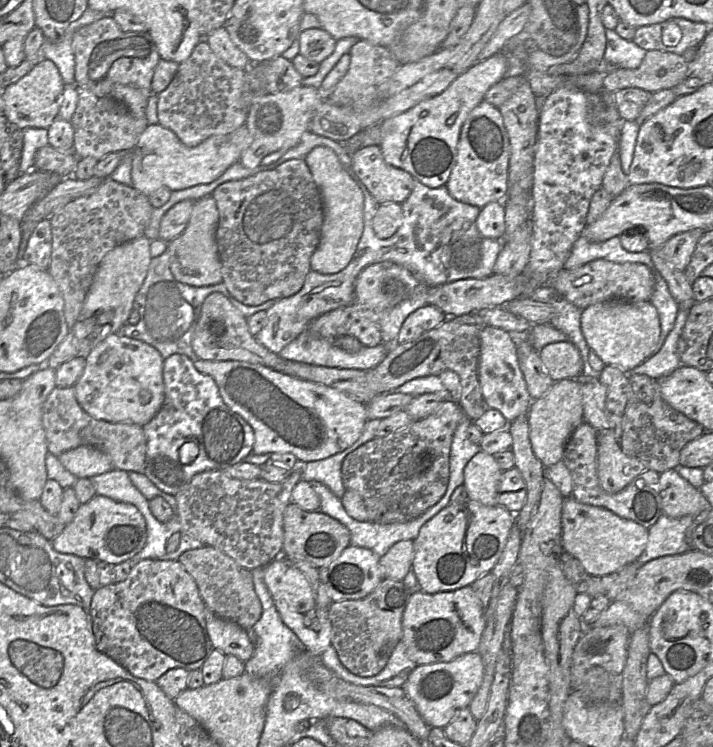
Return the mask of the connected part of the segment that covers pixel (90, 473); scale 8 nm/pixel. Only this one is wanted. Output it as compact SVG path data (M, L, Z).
M83 445L63 452L58 460L77 478L91 478L113 469L110 458L99 449Z

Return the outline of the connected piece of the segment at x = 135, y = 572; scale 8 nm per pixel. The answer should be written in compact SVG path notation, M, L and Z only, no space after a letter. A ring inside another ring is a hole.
M154 559L134 565L125 580L95 590L88 610L97 650L134 677L152 682L173 668L201 670L214 649L206 630L207 611L194 579L178 560Z

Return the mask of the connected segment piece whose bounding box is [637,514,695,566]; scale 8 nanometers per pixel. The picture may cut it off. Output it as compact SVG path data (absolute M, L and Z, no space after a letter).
M662 514L658 521L648 529L648 542L638 564L667 555L683 554L689 551L690 543L686 539L686 530L692 524L695 516L687 515L681 518L670 518Z

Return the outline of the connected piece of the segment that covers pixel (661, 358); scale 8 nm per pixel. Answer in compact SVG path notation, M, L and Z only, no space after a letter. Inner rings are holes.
M679 308L673 329L667 335L660 351L649 357L642 364L633 369L631 373L649 376L659 380L669 376L681 366L678 355L678 340L682 334L687 315L690 309Z

